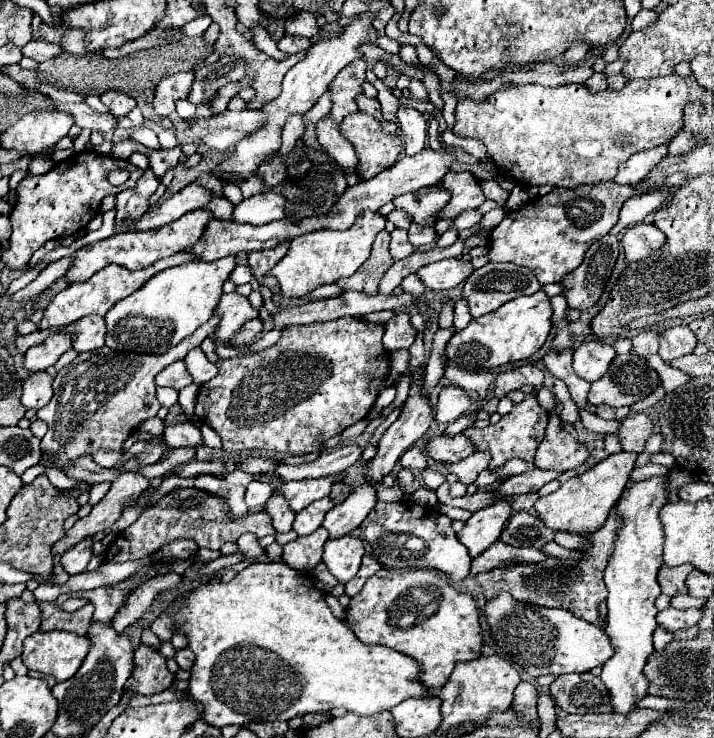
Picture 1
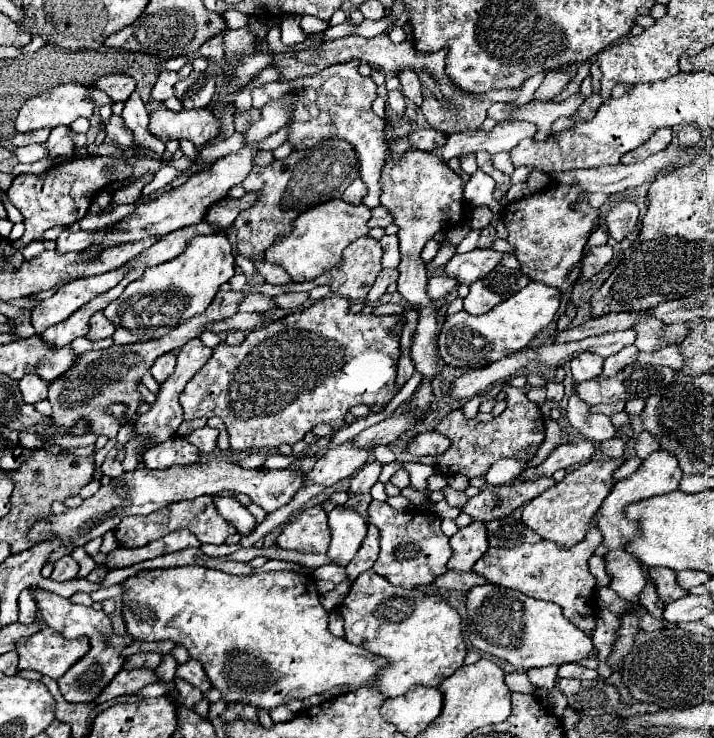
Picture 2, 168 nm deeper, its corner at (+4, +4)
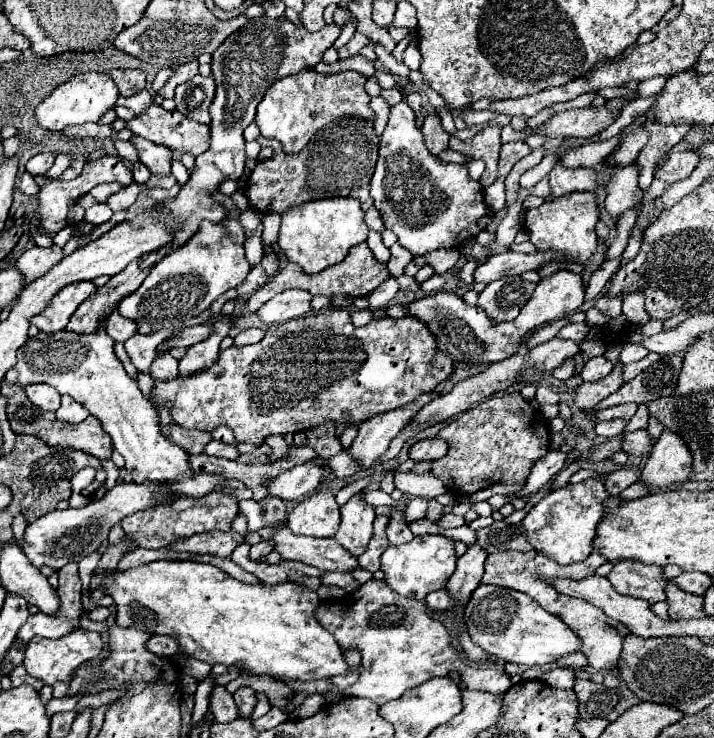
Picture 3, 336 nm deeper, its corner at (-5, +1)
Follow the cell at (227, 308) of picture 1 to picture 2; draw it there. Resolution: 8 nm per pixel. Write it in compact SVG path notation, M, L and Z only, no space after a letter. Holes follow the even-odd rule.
M250 293L246 295L240 305L238 305L238 311L240 313L262 313L262 311L270 311L274 309L276 305L270 301L270 297L262 295L262 293Z

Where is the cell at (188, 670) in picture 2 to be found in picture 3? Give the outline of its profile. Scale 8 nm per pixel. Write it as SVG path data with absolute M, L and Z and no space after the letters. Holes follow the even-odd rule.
M215 686L209 708L215 714L215 722L233 722L239 718L239 708L235 706L233 696L225 690L225 686Z

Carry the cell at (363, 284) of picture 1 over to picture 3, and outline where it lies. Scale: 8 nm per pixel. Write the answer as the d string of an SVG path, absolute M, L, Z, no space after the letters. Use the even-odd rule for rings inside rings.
M363 242L363 244L357 244L349 250L347 258L327 270L323 270L321 274L305 274L299 270L299 266L295 264L287 264L283 266L263 288L259 288L255 294L251 294L251 298L247 302L243 302L243 314L247 312L257 312L259 306L263 306L267 300L271 300L275 294L279 292L285 292L285 290L291 290L291 288L301 288L301 290L307 290L311 292L313 296L319 294L319 296L327 296L327 298L333 298L333 296L351 296L351 298L357 298L357 296L367 296L371 294L371 290L375 290L375 286L379 286L383 280L389 278L389 270L385 264L381 264L373 252L369 250L369 246Z

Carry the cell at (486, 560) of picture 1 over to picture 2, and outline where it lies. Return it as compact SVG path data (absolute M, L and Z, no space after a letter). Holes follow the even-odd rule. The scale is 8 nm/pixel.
M594 519L590 531L586 533L584 541L572 547L558 547L554 541L542 539L536 545L522 545L522 547L492 547L484 553L482 559L474 563L474 571L482 577L490 579L490 583L510 587L516 591L526 593L528 597L552 601L562 607L564 615L588 635L596 625L598 605L594 601L594 587L596 579L588 571L588 559L594 555L594 549L602 543L600 531L594 527Z

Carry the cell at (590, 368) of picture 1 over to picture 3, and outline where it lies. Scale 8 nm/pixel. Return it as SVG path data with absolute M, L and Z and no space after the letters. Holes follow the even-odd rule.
M595 356L595 358L591 358L591 360L585 364L585 368L583 368L583 372L581 372L581 378L587 380L587 382L595 382L595 380L605 378L607 374L611 374L613 366L615 366L615 364L613 364L611 360L607 360L605 356Z

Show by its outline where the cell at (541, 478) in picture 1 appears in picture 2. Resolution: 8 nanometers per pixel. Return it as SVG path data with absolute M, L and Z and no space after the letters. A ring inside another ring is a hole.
M588 439L564 443L564 445L556 447L544 463L540 463L538 467L526 469L520 475L520 481L534 481L534 479L540 479L540 477L552 477L554 471L570 469L574 465L582 465L582 463L590 461L592 455L594 455L594 445Z

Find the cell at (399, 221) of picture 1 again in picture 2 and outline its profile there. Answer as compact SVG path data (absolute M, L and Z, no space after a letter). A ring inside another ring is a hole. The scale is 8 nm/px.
M374 207L372 209L372 219L370 219L370 227L388 227L394 223L392 213L386 207Z

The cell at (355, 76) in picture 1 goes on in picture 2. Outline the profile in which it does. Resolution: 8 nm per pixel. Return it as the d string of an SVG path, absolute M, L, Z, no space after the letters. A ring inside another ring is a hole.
M348 61L348 63L336 63L326 69L322 69L316 75L296 79L294 83L266 83L258 89L252 91L252 107L260 109L264 107L270 99L278 99L282 91L288 91L290 87L306 87L302 95L298 95L298 107L294 107L294 119L290 123L290 135L288 141L294 145L296 151L310 149L326 139L342 139L350 143L360 161L360 179L366 183L368 193L364 197L366 207L378 207L380 205L380 171L388 155L388 145L384 141L384 121L372 113L372 101L376 99L376 85L370 77L362 77L358 73L358 61Z

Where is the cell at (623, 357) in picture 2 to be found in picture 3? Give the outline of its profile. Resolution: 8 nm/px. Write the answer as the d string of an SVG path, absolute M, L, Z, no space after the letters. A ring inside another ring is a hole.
M621 362L615 364L615 370L597 380L597 382L583 382L579 388L575 388L575 406L581 410L581 412L593 412L595 406L607 398L609 394L613 394L615 390L621 388L623 384L623 378L621 378Z

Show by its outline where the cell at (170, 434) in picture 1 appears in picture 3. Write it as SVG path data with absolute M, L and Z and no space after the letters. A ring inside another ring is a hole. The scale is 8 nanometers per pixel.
M211 440L211 442L205 446L205 454L209 454L209 456L219 456L219 458L227 458L227 460L237 460L237 458L241 456L235 446L223 444L223 442L215 442L215 440Z

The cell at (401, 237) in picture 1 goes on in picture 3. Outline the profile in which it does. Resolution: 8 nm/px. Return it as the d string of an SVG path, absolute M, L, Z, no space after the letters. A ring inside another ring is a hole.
M393 244L391 248L391 258L389 258L389 262L387 262L387 268L389 268L389 272L391 272L391 276L401 276L403 274L403 270L405 270L405 266L411 262L411 252L407 250L407 248L403 248L403 246L399 246L399 244Z

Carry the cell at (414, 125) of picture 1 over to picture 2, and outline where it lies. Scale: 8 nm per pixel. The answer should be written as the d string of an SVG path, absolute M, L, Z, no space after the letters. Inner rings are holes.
M396 89L396 91L388 91L388 109L394 113L394 115L406 115L406 99L404 95Z

